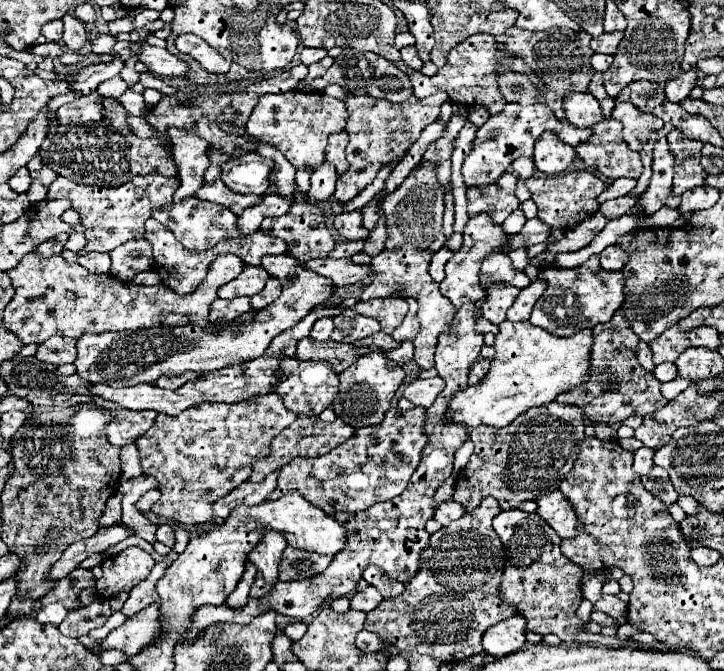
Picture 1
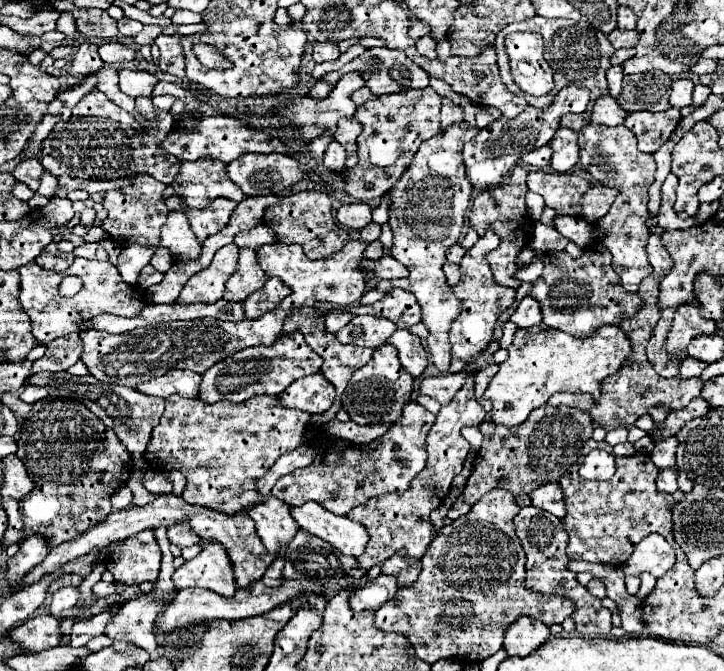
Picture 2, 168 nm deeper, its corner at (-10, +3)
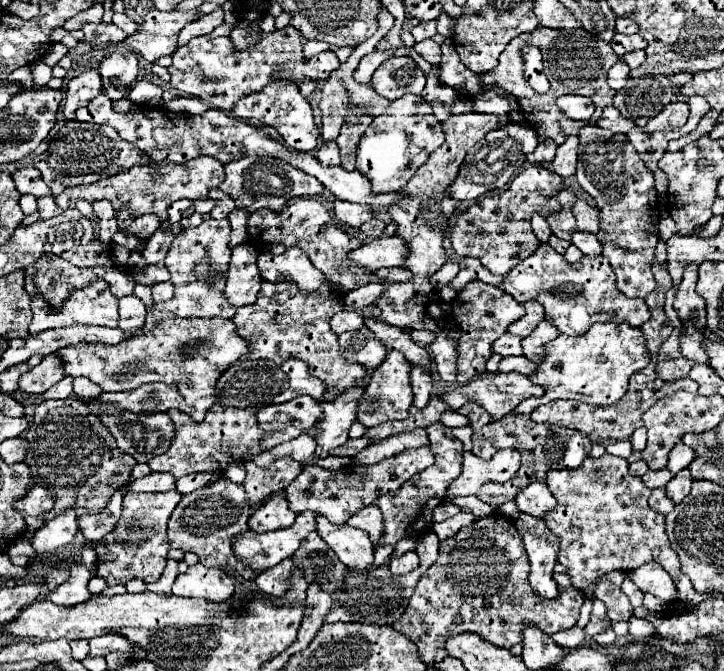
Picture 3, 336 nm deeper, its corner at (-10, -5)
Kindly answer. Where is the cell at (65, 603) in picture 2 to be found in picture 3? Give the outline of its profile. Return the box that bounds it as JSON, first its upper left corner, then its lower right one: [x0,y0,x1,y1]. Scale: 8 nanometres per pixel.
[49,562,91,606]

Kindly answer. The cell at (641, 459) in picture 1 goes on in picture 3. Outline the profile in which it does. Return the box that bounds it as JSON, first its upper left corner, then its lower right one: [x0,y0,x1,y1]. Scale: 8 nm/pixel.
[667,442,695,474]

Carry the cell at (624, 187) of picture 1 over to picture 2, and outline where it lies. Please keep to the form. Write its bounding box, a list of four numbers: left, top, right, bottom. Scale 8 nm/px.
[583,184,617,224]

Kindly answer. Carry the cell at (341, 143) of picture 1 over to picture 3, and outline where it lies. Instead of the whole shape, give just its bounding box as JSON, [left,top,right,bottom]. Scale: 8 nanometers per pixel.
[337,124,367,170]

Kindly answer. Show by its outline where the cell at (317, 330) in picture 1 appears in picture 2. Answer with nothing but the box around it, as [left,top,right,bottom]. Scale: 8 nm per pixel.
[325,310,353,334]

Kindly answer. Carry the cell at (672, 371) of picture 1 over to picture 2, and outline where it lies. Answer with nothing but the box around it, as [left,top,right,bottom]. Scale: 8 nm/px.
[679,356,707,378]

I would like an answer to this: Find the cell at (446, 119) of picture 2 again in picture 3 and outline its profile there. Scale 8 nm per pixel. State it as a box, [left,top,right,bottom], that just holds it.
[423,66,455,122]

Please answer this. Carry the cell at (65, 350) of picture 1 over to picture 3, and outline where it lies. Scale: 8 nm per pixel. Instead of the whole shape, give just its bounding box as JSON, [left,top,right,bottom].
[19,356,63,394]

